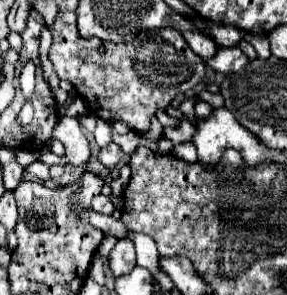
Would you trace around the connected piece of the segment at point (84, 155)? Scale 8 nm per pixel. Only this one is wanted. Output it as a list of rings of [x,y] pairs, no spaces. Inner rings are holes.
[[[60,117],[58,125],[54,127],[52,139],[58,139],[64,143],[66,153],[57,156],[50,149],[40,153],[40,161],[47,166],[55,164],[67,165],[72,163],[76,167],[84,165],[90,159],[90,147],[88,147],[88,139],[82,133],[80,123],[74,117]]]

